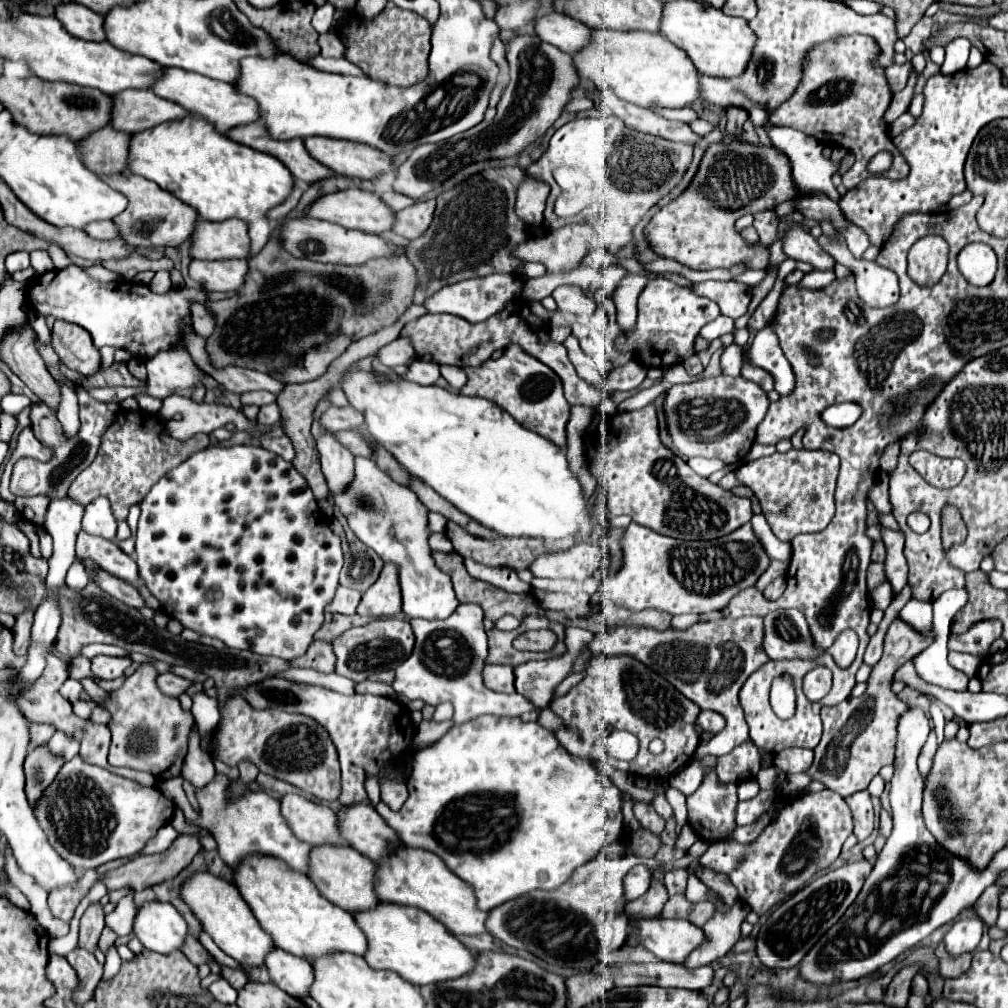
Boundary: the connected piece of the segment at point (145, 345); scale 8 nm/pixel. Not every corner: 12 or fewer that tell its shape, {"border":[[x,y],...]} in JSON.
{"border":[[80,266],[30,286],[30,306],[140,360],[184,344],[206,290],[156,294]]}

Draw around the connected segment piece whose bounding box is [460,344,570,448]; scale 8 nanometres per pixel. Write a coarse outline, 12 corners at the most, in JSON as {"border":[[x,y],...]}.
{"border":[[510,344],[466,368],[460,394],[494,402],[566,448],[570,404],[554,370]]}

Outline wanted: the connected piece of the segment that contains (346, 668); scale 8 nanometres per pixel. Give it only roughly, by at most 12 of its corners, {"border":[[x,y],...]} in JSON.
{"border":[[376,618],[334,640],[334,672],[364,682],[412,654],[408,620]]}

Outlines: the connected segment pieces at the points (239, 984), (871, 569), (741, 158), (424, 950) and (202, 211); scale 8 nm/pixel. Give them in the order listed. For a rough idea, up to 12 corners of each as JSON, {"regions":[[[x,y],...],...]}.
{"regions":[[[222,968],[222,976],[232,988],[240,990],[248,984],[246,974]],[[884,564],[868,566],[868,590],[886,580]],[[706,148],[690,186],[652,216],[652,252],[692,270],[768,266],[744,214],[794,202],[850,226],[826,194],[798,194],[784,152]],[[412,906],[354,914],[364,960],[422,986],[460,978],[474,954]],[[200,116],[132,134],[130,172],[204,220],[246,220],[250,258],[294,176]]]}

